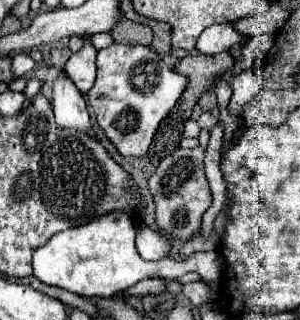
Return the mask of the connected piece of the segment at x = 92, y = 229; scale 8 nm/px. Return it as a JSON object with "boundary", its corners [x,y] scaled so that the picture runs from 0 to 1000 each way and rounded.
{"boundary":[[[377,663],[363,675],[337,675],[337,681],[310,688],[303,700],[277,700],[263,713],[230,713],[217,725],[190,725],[157,763],[143,763],[137,775],[123,775],[110,788],[110,863],[130,881],[230,906],[230,913],[243,913],[257,925],[283,925],[283,931],[310,931],[310,925],[377,931],[377,925],[397,925],[403,913],[417,913],[423,900],[450,894],[477,869],[537,863],[537,869],[577,875],[577,869],[603,869],[623,850],[657,850],[677,875],[730,875],[737,850],[743,850],[743,806],[710,781],[710,788],[657,788],[623,813],[543,806],[530,819],[490,819],[457,794],[443,694],[417,669],[390,669],[390,663]]]}

